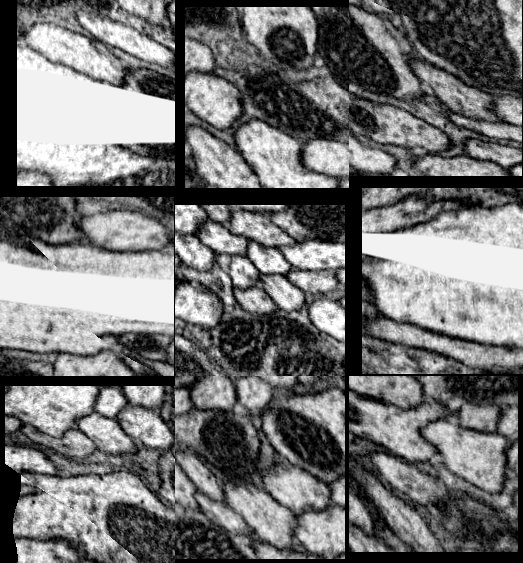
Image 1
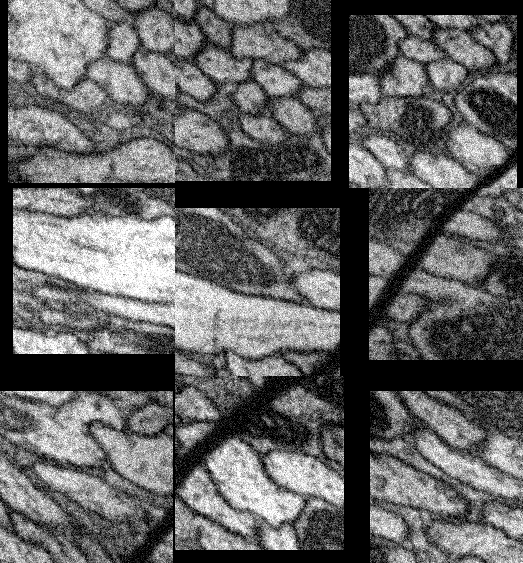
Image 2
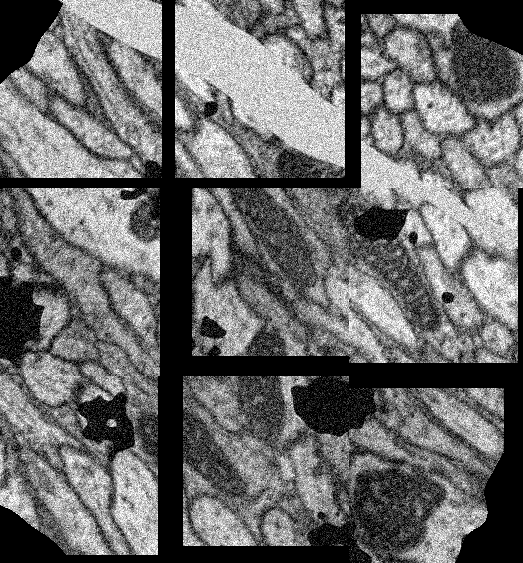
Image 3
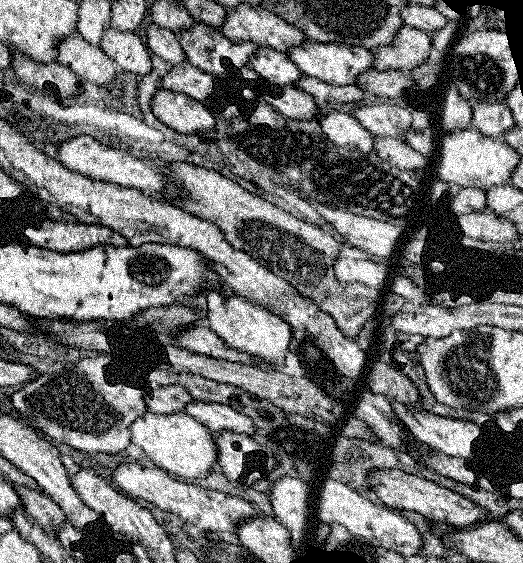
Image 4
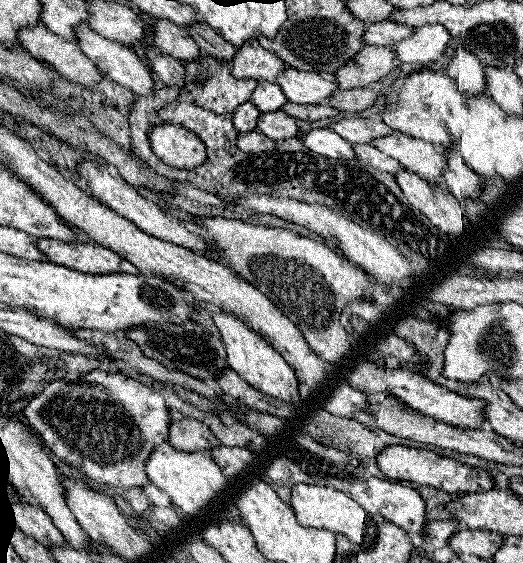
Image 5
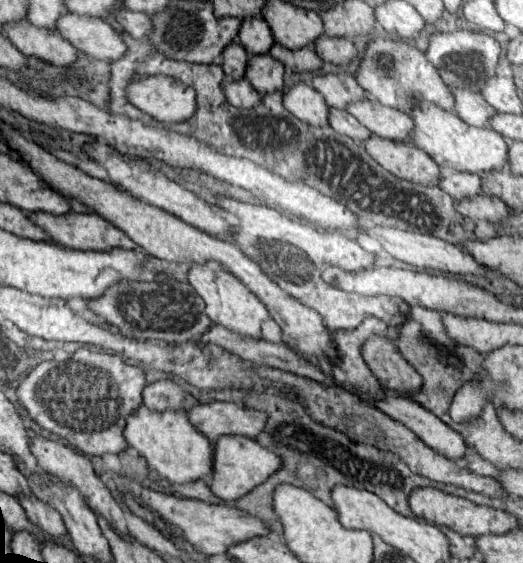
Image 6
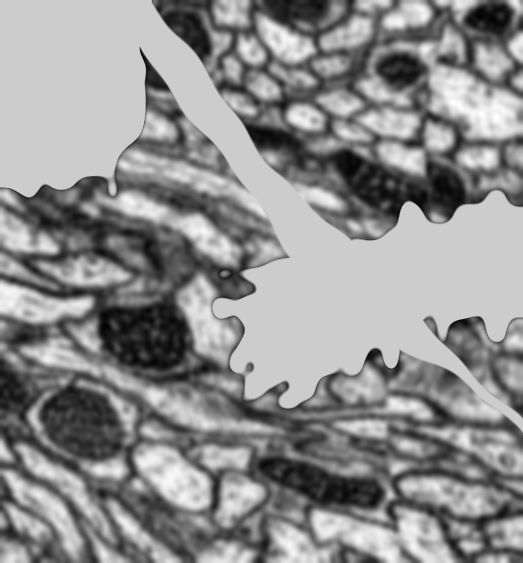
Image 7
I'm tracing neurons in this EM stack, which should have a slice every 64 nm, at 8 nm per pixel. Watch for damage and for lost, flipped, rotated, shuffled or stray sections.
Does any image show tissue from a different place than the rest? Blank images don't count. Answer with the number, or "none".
none

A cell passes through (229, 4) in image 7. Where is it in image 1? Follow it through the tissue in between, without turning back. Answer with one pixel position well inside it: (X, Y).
(256, 227)

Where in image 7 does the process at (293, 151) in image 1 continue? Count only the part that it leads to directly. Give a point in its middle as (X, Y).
(293, 560)

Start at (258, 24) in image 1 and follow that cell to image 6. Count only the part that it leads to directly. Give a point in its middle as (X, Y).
(230, 303)

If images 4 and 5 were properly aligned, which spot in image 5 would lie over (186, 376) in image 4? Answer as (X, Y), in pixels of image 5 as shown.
(208, 412)

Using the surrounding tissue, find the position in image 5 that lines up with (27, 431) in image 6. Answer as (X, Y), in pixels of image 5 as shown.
(44, 458)

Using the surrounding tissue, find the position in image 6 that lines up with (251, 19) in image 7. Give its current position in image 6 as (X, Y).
(250, 0)

